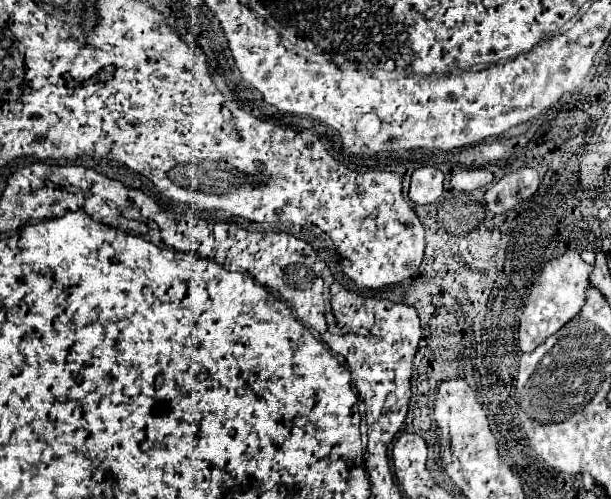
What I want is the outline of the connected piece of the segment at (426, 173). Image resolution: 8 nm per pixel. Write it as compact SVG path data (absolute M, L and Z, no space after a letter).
M420 167L412 173L412 183L410 183L408 197L416 205L434 203L442 195L442 181L444 181L444 173L440 169Z

